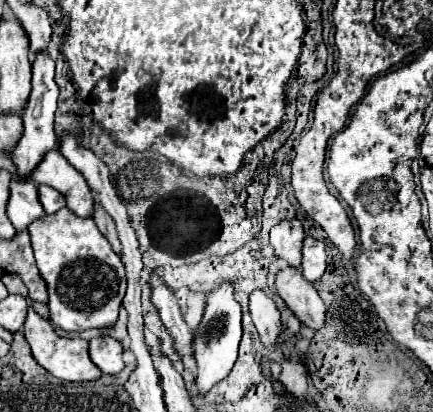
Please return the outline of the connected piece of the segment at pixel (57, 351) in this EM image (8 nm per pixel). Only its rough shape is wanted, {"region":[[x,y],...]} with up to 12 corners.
{"region":[[29,306],[23,334],[39,366],[67,382],[99,380],[81,338],[59,338]]}

